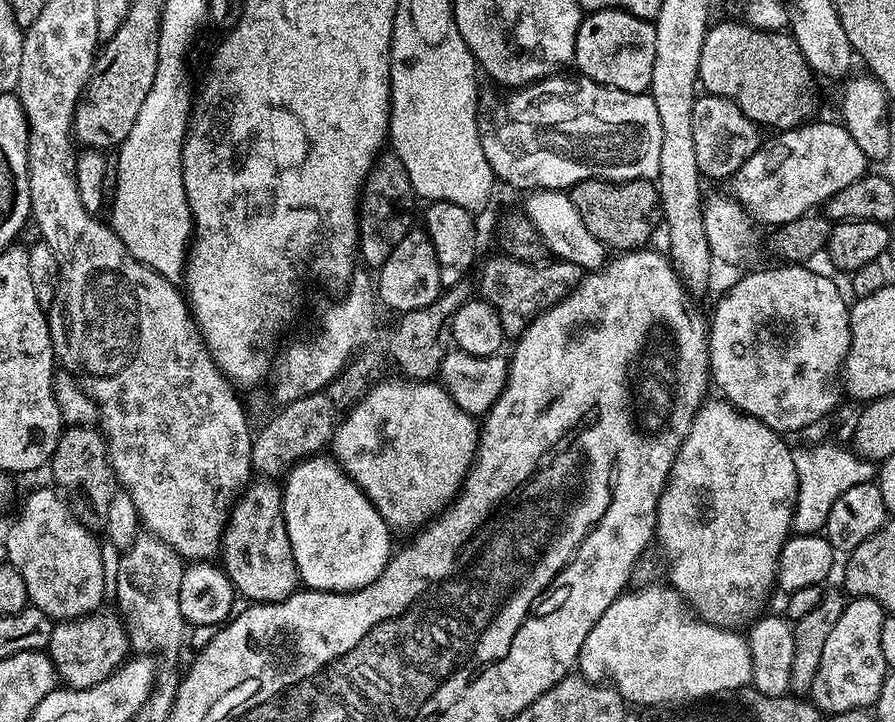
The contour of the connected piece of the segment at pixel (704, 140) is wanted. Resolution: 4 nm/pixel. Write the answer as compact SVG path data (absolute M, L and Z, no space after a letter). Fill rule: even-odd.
M707 94L697 95L692 111L694 126L694 158L698 160L701 177L712 180L731 178L741 164L762 147L761 125L755 124L733 100Z

